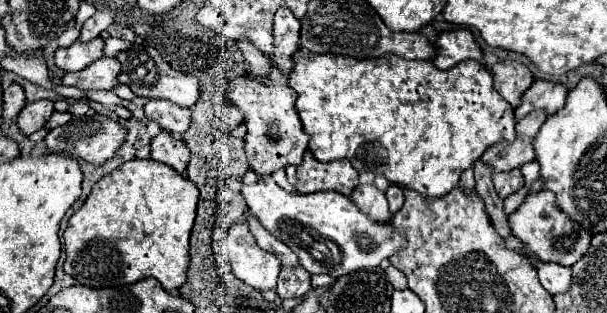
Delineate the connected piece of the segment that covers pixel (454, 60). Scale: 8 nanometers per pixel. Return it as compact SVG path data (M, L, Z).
M453 30L439 34L435 48L437 48L437 56L433 58L433 64L441 70L449 70L463 60L477 60L485 66L483 50L477 46L469 30Z

